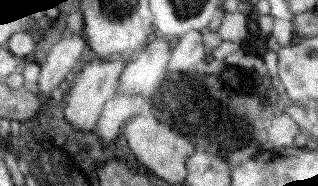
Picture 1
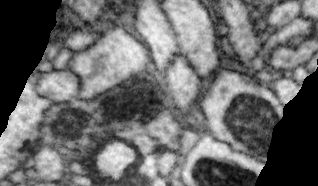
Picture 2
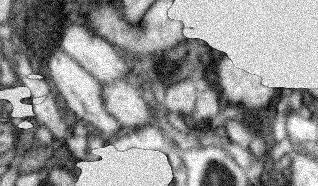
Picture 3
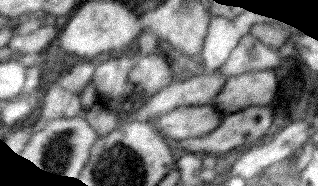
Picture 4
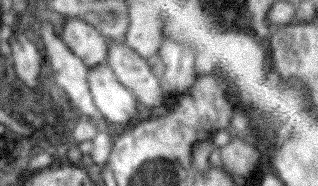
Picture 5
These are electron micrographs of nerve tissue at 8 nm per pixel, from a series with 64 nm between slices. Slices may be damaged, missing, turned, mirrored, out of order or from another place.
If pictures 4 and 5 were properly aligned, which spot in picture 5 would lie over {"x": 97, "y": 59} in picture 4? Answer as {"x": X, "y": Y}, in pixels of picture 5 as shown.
{"x": 232, "y": 105}

